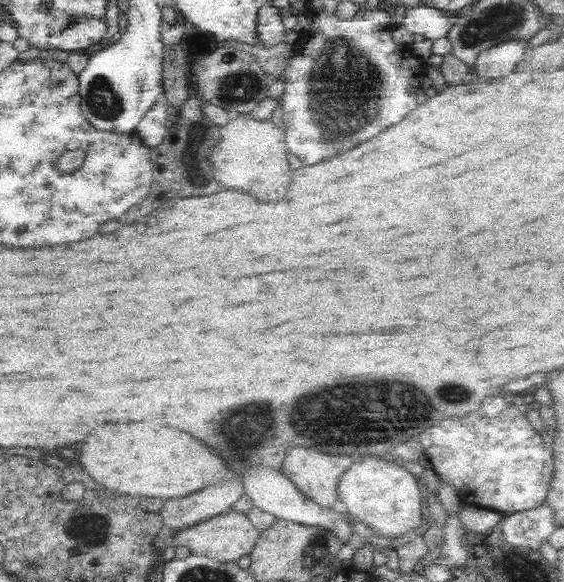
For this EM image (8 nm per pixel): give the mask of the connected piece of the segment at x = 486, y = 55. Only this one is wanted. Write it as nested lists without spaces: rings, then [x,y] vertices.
[[[512,40],[485,49],[478,54],[472,71],[482,79],[504,77],[514,71],[516,63],[524,58],[522,55],[525,55],[529,48],[527,41]]]

